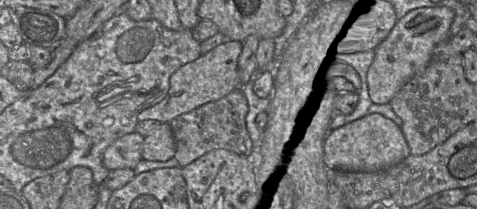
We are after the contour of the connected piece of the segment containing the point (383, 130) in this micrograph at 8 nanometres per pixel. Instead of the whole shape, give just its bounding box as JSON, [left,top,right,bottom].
[324,114,410,172]

